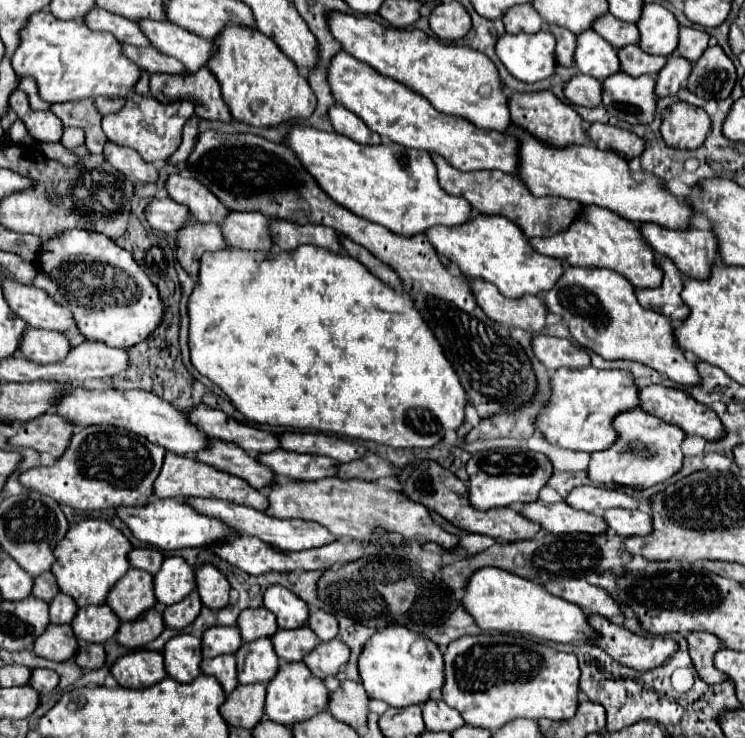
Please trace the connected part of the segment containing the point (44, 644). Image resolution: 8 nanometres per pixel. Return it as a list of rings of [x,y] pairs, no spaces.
[[[49,625],[35,641],[35,653],[51,661],[69,661],[79,651],[77,637],[71,625]]]

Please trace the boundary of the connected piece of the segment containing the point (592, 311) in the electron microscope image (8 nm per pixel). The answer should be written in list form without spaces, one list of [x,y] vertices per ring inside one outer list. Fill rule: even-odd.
[[[569,265],[555,283],[555,289],[543,293],[543,303],[567,323],[571,337],[581,347],[595,351],[603,359],[643,363],[679,385],[699,383],[695,363],[675,349],[671,319],[657,311],[643,309],[633,285],[623,275],[611,269],[575,269]]]

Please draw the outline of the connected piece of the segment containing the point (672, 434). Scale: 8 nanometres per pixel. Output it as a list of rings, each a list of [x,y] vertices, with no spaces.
[[[633,409],[629,413],[619,413],[615,417],[613,427],[617,431],[615,443],[605,449],[605,451],[595,451],[591,453],[591,463],[587,469],[587,475],[593,483],[597,485],[607,485],[607,487],[651,487],[657,485],[671,475],[675,475],[681,465],[683,465],[683,453],[681,453],[681,441],[685,433],[669,425],[643,409]]]

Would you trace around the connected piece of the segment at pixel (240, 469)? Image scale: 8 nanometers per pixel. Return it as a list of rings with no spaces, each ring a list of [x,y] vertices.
[[[211,439],[211,449],[195,453],[195,459],[229,475],[237,475],[255,489],[265,489],[273,481],[273,471],[269,467],[261,465],[255,457],[249,457],[245,449],[229,441]]]

